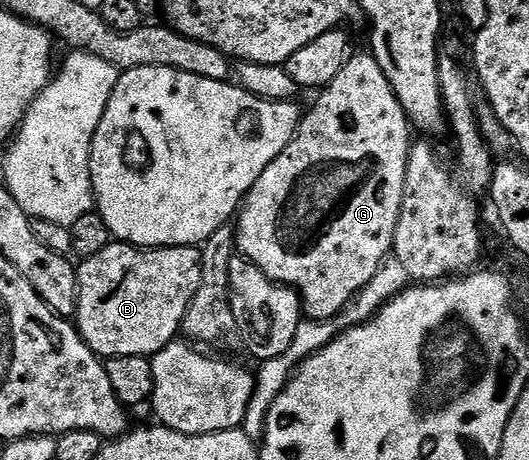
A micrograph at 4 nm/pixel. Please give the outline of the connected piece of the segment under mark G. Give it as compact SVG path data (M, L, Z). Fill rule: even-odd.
M351 54L348 65L344 65L344 69L340 69L340 73L336 77L336 81L332 81L321 92L322 95L314 103L314 108L310 112L301 116L298 124L298 132L292 137L292 141L280 153L280 157L276 157L276 161L272 161L272 165L268 165L268 169L264 169L264 173L260 173L260 181L256 181L256 185L252 185L250 192L246 194L242 200L241 208L236 216L236 251L241 258L252 261L252 265L256 265L256 269L260 269L274 283L281 283L284 287L293 287L298 295L302 298L303 312L312 319L331 319L336 313L340 313L344 309L344 305L348 305L352 301L352 297L358 295L360 289L364 289L364 285L368 285L368 281L372 281L372 277L376 277L376 273L382 267L387 259L391 258L394 250L394 238L396 237L396 227L400 221L400 209L404 201L404 183L406 181L406 170L408 169L408 159L410 157L410 148L412 146L412 138L410 139L410 131L412 132L412 124L406 117L406 110L400 105L400 101L396 97L396 93L392 89L392 85L388 81L388 77L384 77L384 69L380 69L380 65L374 60L373 54L366 55Z

